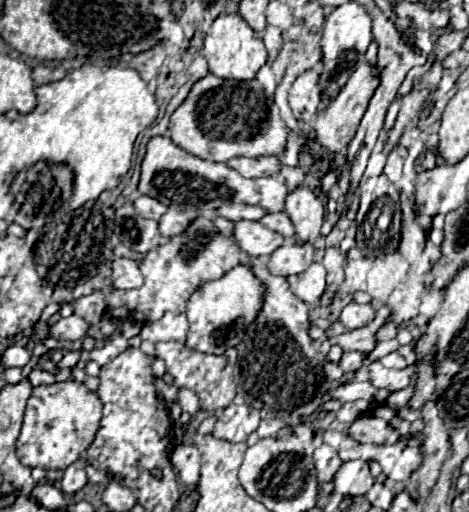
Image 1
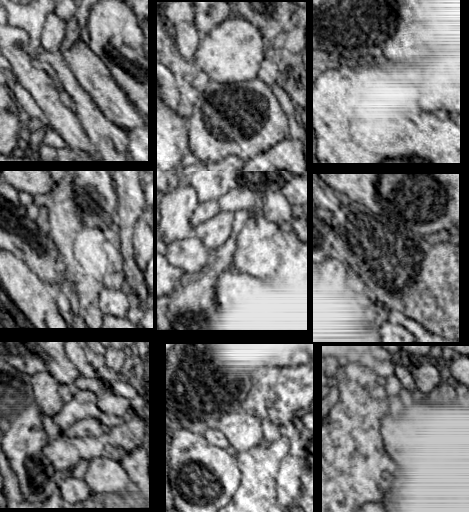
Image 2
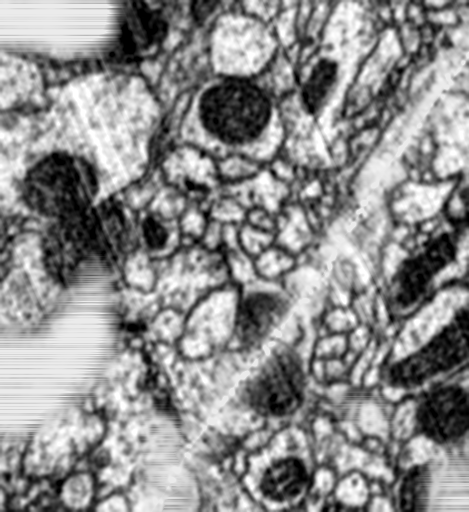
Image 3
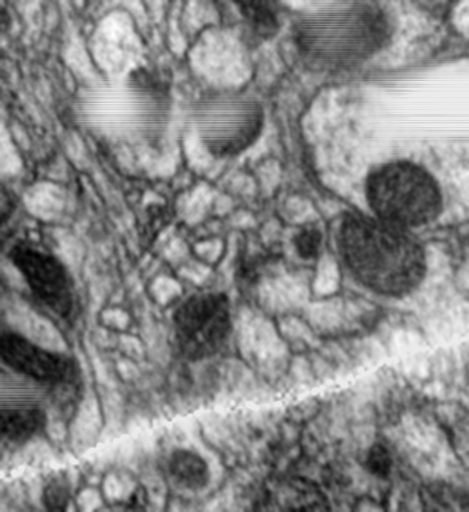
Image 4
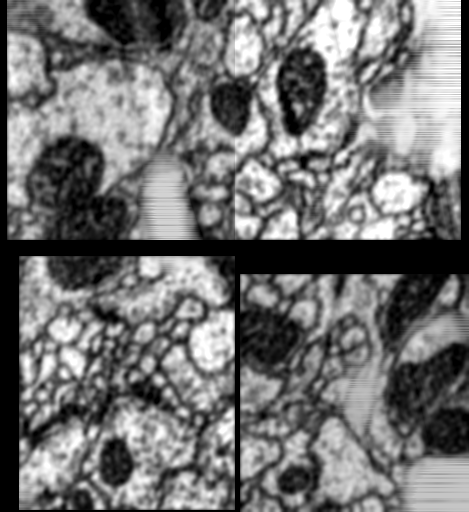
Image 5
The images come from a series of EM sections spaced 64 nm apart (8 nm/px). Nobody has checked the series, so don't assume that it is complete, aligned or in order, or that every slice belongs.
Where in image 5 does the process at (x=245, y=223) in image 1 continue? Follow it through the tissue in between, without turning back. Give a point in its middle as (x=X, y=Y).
(x=246, y=226)

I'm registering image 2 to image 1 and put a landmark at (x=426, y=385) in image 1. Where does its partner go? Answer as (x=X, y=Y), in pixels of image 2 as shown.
(x=41, y=376)

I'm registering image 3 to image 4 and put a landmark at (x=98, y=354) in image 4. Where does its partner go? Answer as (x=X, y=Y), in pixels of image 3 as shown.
(x=359, y=357)

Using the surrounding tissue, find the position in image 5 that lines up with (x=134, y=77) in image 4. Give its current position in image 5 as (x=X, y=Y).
(x=314, y=59)

